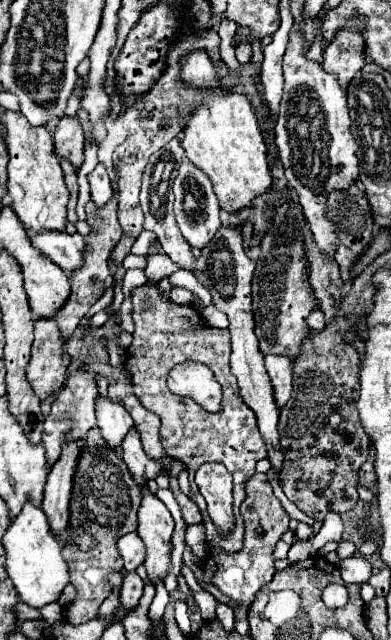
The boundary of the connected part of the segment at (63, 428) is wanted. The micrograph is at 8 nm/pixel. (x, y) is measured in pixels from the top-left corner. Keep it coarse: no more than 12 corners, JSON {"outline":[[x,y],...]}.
{"outline":[[75,369],[45,419],[49,467],[61,445],[87,437],[97,375]]}

